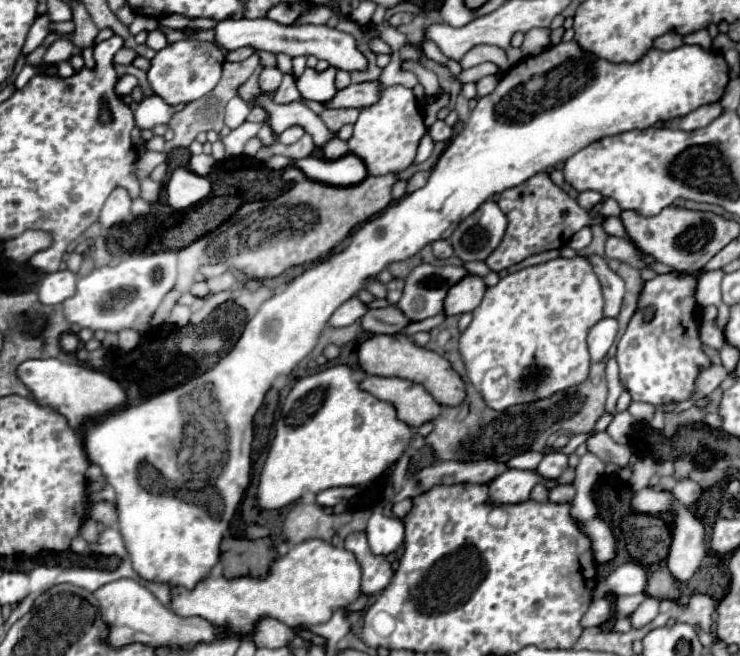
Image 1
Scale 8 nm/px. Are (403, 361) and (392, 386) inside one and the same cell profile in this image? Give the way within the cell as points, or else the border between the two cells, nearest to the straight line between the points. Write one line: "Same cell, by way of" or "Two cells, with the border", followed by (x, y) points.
Two cells, with the border (365, 374), (368, 376), (400, 377), (401, 379), (418, 383), (431, 393), (437, 403), (443, 406)

